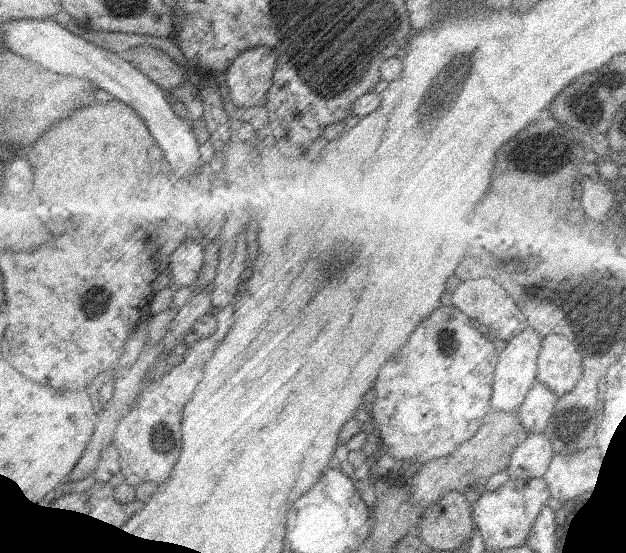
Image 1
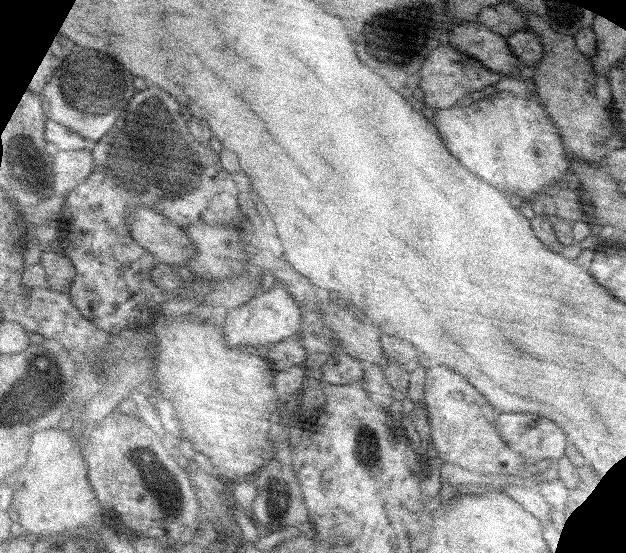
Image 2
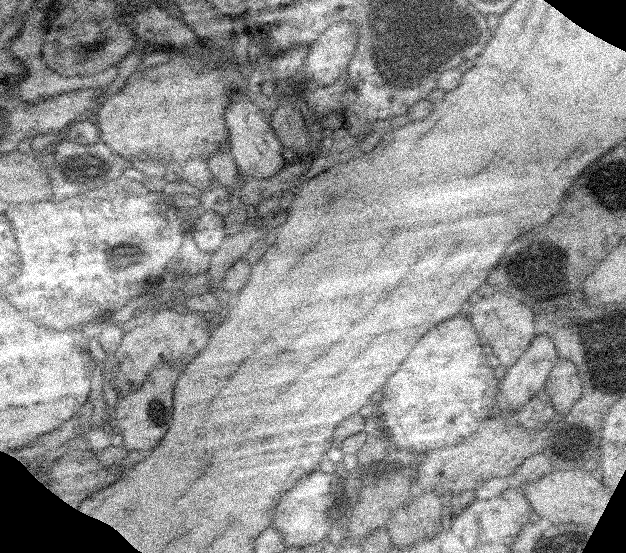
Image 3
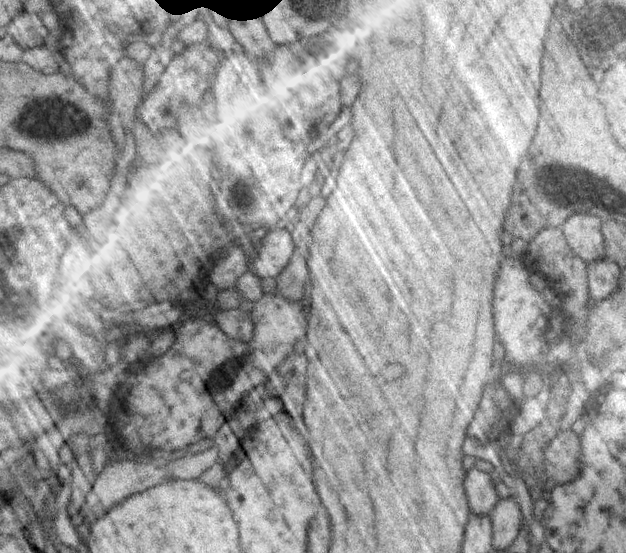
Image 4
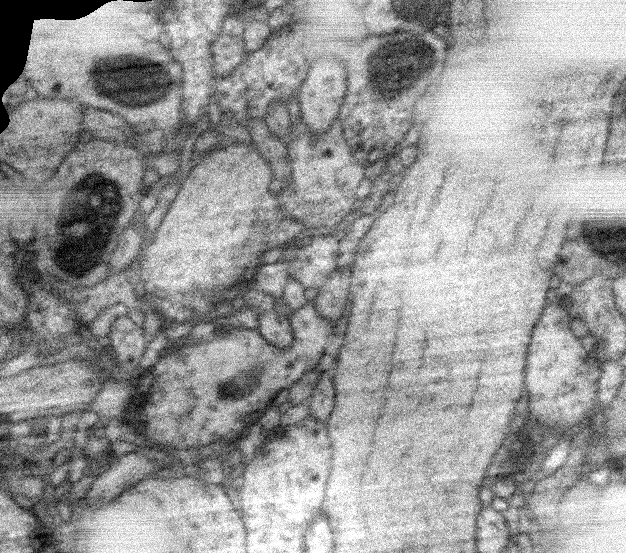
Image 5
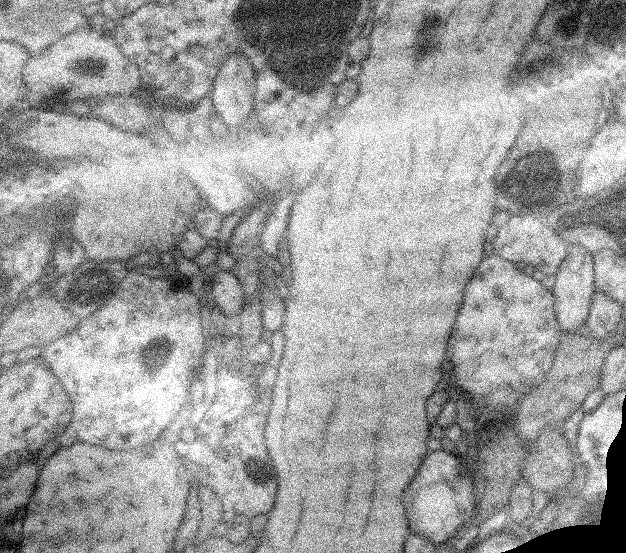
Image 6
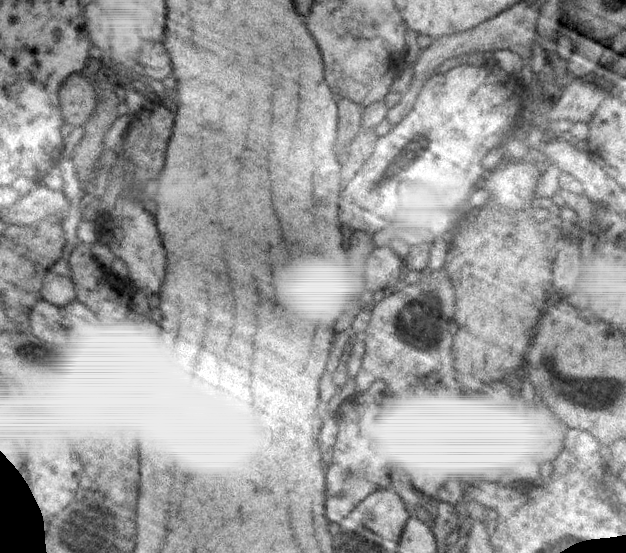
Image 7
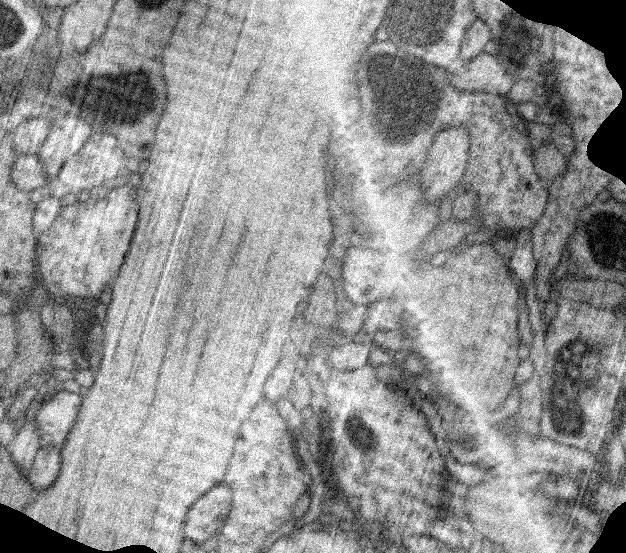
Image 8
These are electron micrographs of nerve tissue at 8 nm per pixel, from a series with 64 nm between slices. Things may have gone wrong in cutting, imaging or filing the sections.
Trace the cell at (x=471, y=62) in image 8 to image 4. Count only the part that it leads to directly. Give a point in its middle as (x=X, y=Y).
(x=249, y=30)

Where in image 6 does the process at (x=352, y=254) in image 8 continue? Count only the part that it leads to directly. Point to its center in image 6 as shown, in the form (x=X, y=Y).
(x=53, y=136)

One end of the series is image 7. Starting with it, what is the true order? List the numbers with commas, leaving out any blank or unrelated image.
7, 4, 5, 8, 2, 3, 6, 1

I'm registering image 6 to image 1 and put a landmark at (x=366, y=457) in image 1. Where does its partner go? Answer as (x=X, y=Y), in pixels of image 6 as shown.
(x=458, y=425)

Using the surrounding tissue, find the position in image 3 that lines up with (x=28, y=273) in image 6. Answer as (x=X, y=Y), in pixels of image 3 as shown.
(x=37, y=130)

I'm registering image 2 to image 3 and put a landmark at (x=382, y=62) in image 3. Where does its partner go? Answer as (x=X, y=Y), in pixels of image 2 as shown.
(x=180, y=195)

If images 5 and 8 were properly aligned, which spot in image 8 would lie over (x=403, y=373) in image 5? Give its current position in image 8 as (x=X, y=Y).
(x=222, y=324)

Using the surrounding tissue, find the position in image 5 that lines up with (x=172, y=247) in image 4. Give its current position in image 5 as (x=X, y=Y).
(x=221, y=241)

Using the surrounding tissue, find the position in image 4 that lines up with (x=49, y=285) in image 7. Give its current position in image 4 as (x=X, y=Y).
(x=609, y=275)

